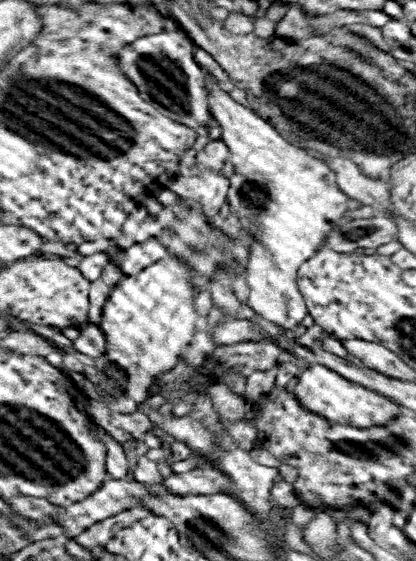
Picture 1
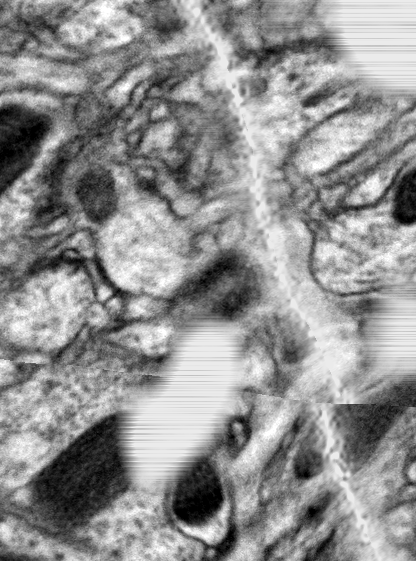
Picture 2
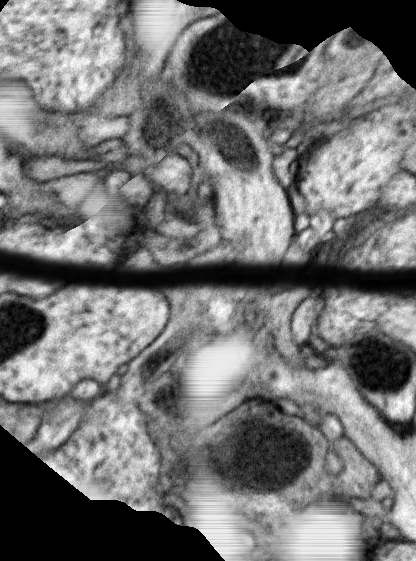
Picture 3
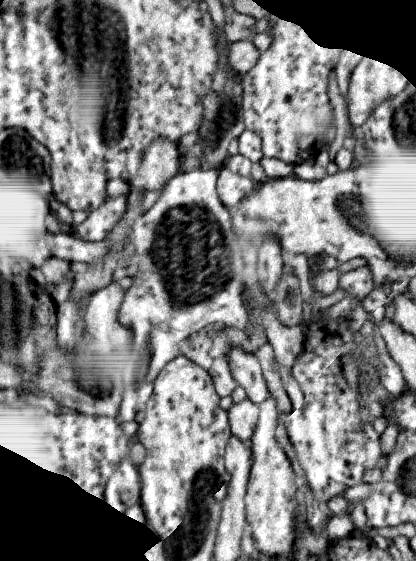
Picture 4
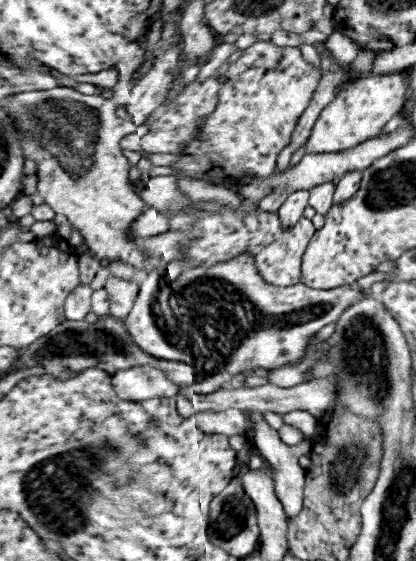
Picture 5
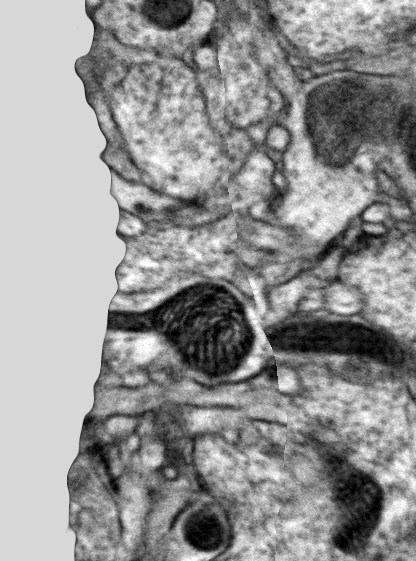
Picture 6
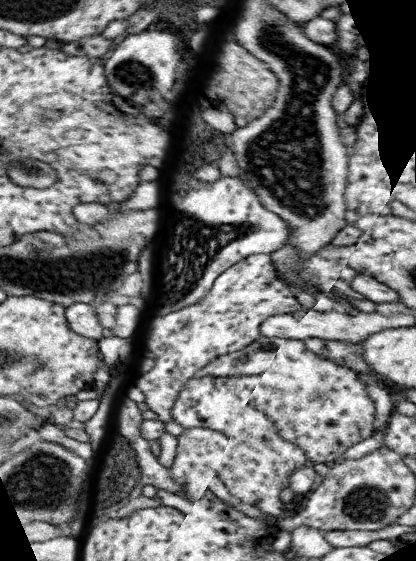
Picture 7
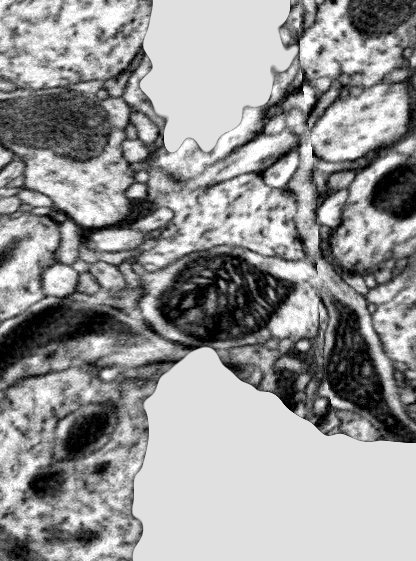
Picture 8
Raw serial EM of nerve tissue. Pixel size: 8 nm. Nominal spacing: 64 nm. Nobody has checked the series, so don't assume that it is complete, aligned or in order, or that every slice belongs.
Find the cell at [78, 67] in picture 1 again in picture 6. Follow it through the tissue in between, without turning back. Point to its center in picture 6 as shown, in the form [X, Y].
[382, 480]

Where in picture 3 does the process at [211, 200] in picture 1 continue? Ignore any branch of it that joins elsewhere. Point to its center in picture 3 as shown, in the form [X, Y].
[282, 307]

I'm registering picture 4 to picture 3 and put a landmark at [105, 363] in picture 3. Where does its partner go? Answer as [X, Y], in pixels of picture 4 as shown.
[151, 429]

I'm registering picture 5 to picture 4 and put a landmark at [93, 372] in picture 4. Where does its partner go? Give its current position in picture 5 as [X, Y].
[358, 343]

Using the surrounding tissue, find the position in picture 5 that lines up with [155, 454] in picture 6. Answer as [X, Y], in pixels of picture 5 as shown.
[265, 446]

